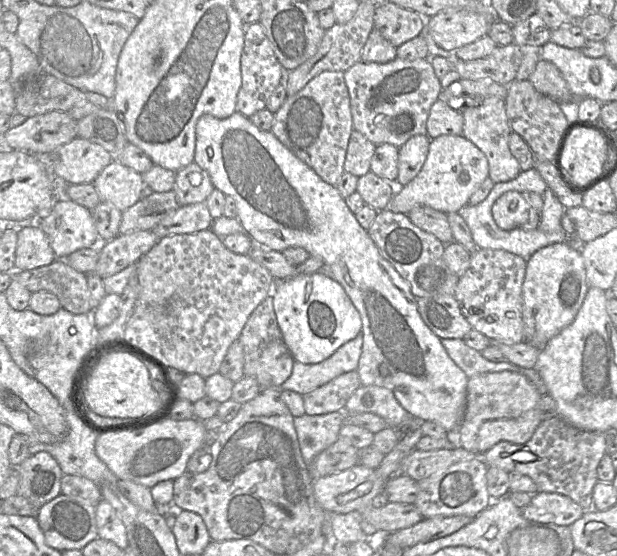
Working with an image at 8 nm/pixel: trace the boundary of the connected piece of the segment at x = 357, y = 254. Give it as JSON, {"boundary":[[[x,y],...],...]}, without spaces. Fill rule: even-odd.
{"boundary":[[[238,111],[225,119],[209,114],[198,119],[194,163],[209,174],[216,189],[235,199],[237,218],[249,237],[271,250],[282,252],[289,247],[301,247],[310,256],[323,259],[324,273],[343,286],[361,316],[363,347],[356,370],[361,385],[391,390],[400,405],[421,421],[433,421],[446,431],[459,429],[466,409],[469,378],[450,358],[441,339],[423,321],[409,283],[382,256],[336,186],[323,181],[271,131],[258,129]]]}

